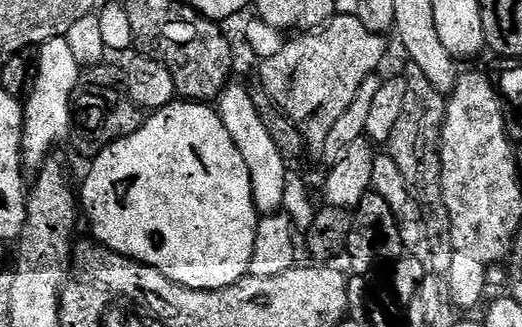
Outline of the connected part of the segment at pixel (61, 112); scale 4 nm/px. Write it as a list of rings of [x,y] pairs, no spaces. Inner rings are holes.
[[[59,36],[39,45],[36,61],[36,81],[23,101],[24,150],[22,160],[29,169],[36,170],[53,155],[52,147],[69,139],[74,128],[72,95],[82,79],[82,66],[74,58],[67,38]]]

